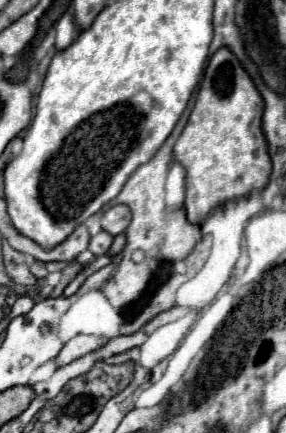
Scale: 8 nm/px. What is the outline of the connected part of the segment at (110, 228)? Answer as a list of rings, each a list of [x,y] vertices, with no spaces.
[[[116,204],[112,208],[108,208],[102,216],[102,230],[106,230],[108,234],[116,236],[116,234],[122,234],[128,224],[130,224],[130,212],[128,212],[128,206],[124,204]]]

